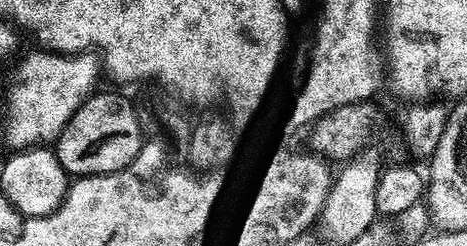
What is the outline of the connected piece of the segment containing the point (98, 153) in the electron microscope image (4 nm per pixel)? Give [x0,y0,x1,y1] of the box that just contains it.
[56,93,144,178]

